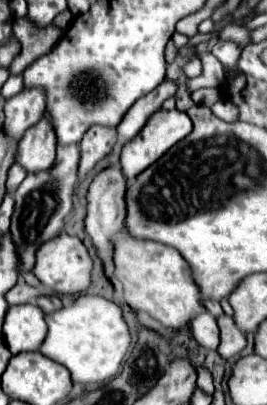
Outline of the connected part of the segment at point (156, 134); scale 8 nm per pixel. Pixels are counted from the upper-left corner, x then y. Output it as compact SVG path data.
M158 110L140 134L122 148L122 172L128 180L134 180L142 170L154 164L164 152L186 138L192 132L192 122L186 112Z

